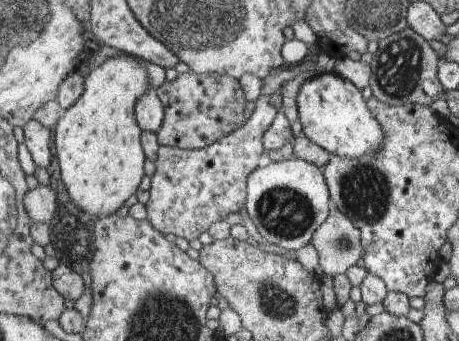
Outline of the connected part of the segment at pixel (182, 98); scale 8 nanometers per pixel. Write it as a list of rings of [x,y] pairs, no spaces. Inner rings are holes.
[[[192,71],[180,73],[174,81],[166,81],[166,84],[158,88],[157,91],[165,106],[164,125],[158,133],[161,146],[202,150],[224,137],[230,136],[248,123],[249,118],[244,118],[244,106],[247,102],[245,91],[241,82],[229,74],[196,74]]]

